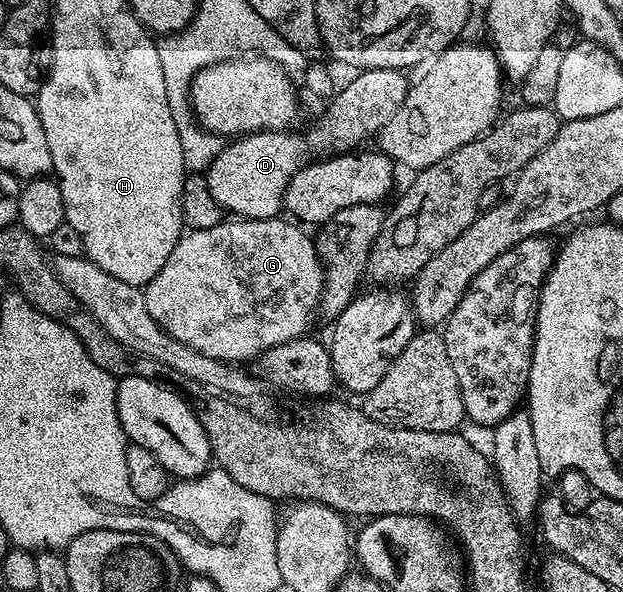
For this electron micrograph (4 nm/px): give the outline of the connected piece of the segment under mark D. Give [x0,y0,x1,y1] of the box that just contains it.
[205,70,412,219]

